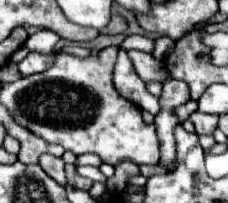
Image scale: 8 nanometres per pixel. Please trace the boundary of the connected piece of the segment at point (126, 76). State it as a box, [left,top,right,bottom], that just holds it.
[113,49,159,115]

